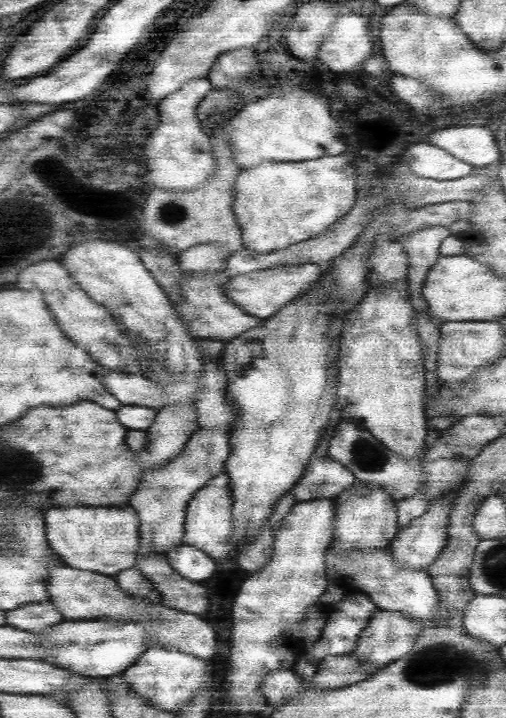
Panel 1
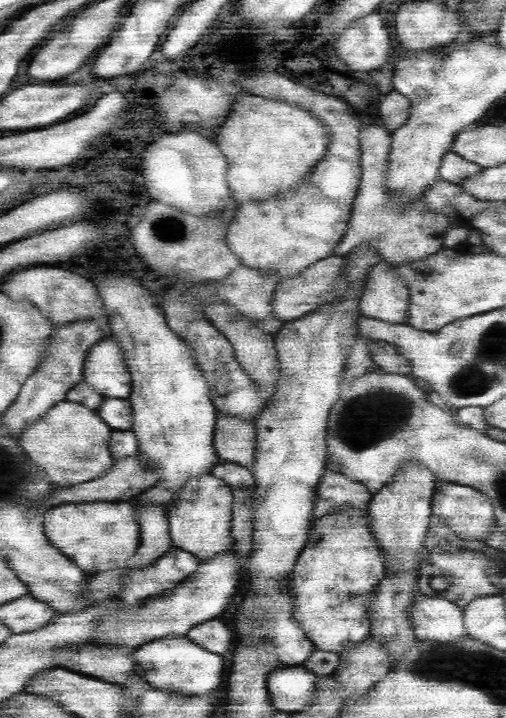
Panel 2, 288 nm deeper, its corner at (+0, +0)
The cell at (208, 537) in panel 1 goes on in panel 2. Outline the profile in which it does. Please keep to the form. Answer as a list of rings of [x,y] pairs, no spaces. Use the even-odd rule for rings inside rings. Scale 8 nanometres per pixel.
[[[212,474],[188,480],[174,498],[164,504],[166,516],[170,518],[170,536],[172,546],[178,550],[192,552],[198,556],[200,562],[226,556],[234,550],[234,536],[232,536],[232,508],[234,508],[234,494],[232,488],[224,482],[214,478]]]

